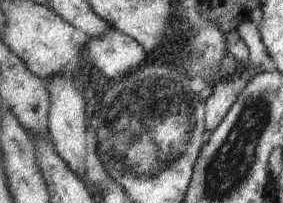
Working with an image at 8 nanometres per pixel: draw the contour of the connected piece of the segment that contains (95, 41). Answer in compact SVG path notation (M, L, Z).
M112 29L105 37L86 39L85 43L95 69L111 79L122 78L147 59L144 46L117 29Z

